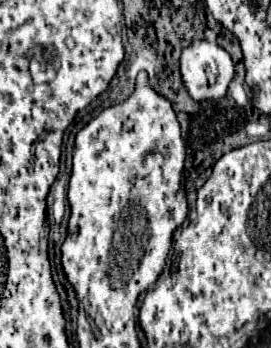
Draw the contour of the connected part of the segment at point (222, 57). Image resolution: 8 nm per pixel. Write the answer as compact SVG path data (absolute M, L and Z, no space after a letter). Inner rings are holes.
M206 40L184 48L180 70L184 86L196 102L224 98L234 78L234 62L230 54Z

